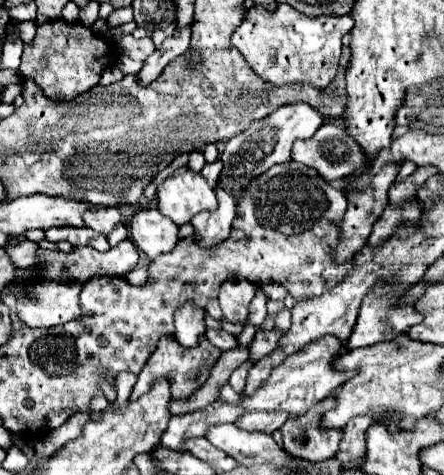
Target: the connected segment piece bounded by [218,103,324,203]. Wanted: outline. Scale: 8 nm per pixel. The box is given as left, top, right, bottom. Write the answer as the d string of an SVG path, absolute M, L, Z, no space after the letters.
M306 103L284 105L278 111L274 111L272 115L268 115L266 119L260 119L260 121L252 123L246 131L238 133L236 137L232 137L226 143L226 147L224 147L222 155L220 155L224 167L222 167L222 173L218 177L218 185L226 187L226 191L230 191L234 195L236 203L240 203L244 189L250 185L250 181L254 177L258 177L260 173L266 173L274 165L288 163L292 143L296 139L312 137L322 123L324 123L322 115L318 111L314 111L310 105L306 105Z

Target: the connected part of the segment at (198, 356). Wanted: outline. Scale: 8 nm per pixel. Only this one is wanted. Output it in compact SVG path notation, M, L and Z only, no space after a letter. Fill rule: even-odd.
M162 337L160 343L158 343L158 347L156 347L156 351L154 351L154 355L150 355L150 359L146 361L146 367L140 371L138 381L136 381L134 389L132 389L130 401L140 399L140 395L146 393L146 391L150 391L150 387L154 385L154 381L160 379L160 377L168 379L170 391L172 391L174 399L186 399L186 397L190 397L198 387L204 385L204 381L210 375L210 369L214 365L214 361L218 359L218 355L220 355L220 349L216 349L210 341L206 341L206 337L202 337L200 345L196 349L184 349L184 347L180 347L174 337Z

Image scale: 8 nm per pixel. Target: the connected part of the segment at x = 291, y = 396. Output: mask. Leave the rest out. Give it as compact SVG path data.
M322 337L314 343L310 343L304 351L292 355L276 367L264 387L260 387L252 397L248 397L248 411L258 409L258 411L290 411L294 415L304 415L314 403L330 397L334 389L338 389L340 383L350 379L348 373L344 371L334 371L332 369L332 359L340 355L342 343L334 337Z

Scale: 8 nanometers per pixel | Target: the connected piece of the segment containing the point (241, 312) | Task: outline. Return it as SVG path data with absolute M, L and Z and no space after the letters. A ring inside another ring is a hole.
M234 277L224 281L218 295L224 319L230 323L248 325L248 305L254 293L256 293L256 287L244 277Z

